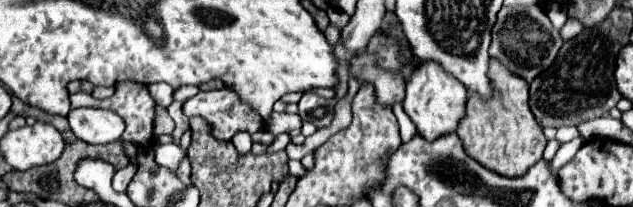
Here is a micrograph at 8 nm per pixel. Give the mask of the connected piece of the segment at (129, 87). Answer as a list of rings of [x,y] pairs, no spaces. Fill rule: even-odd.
[[[119,82],[115,94],[107,100],[95,100],[91,94],[77,92],[71,94],[71,108],[95,106],[109,108],[125,120],[123,140],[131,140],[139,148],[149,148],[153,144],[155,130],[155,100],[149,96],[149,90],[139,82]]]

